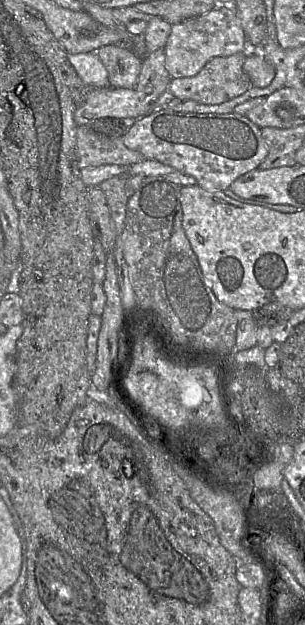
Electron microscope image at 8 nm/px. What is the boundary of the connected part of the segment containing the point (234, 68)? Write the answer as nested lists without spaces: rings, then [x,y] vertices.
[[[239,52],[227,57],[216,57],[192,77],[172,78],[168,86],[168,96],[191,99],[198,104],[217,105],[242,95],[251,86],[243,70],[247,56],[247,52]]]

